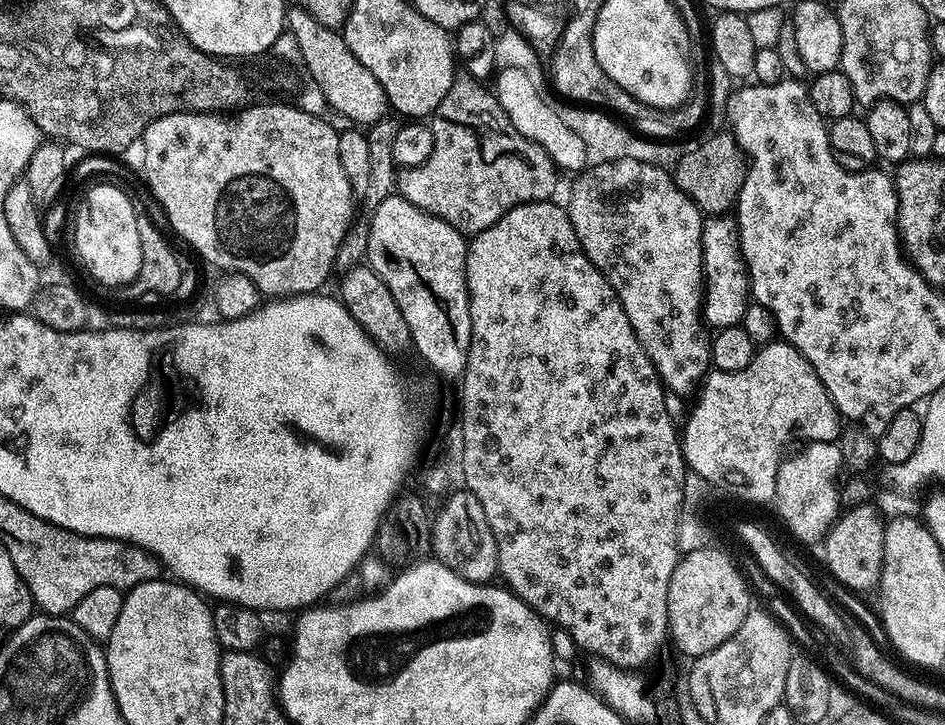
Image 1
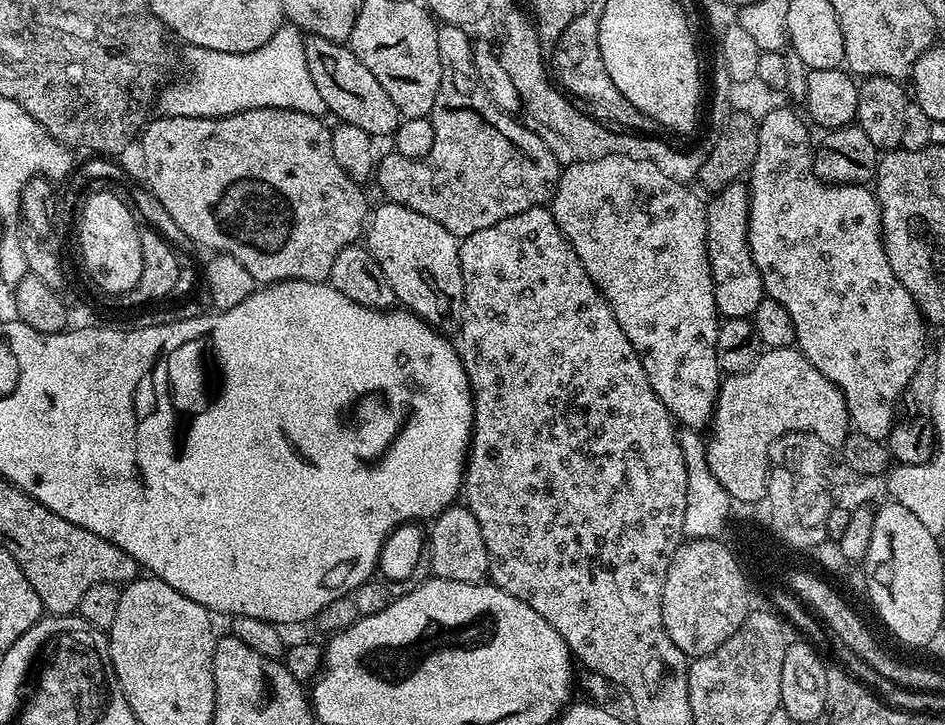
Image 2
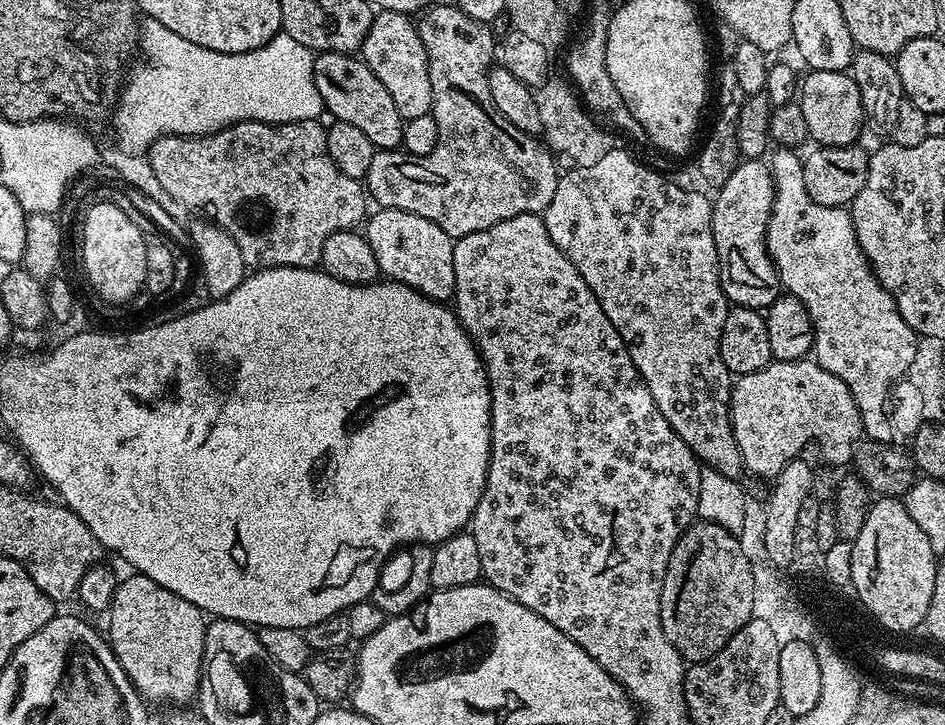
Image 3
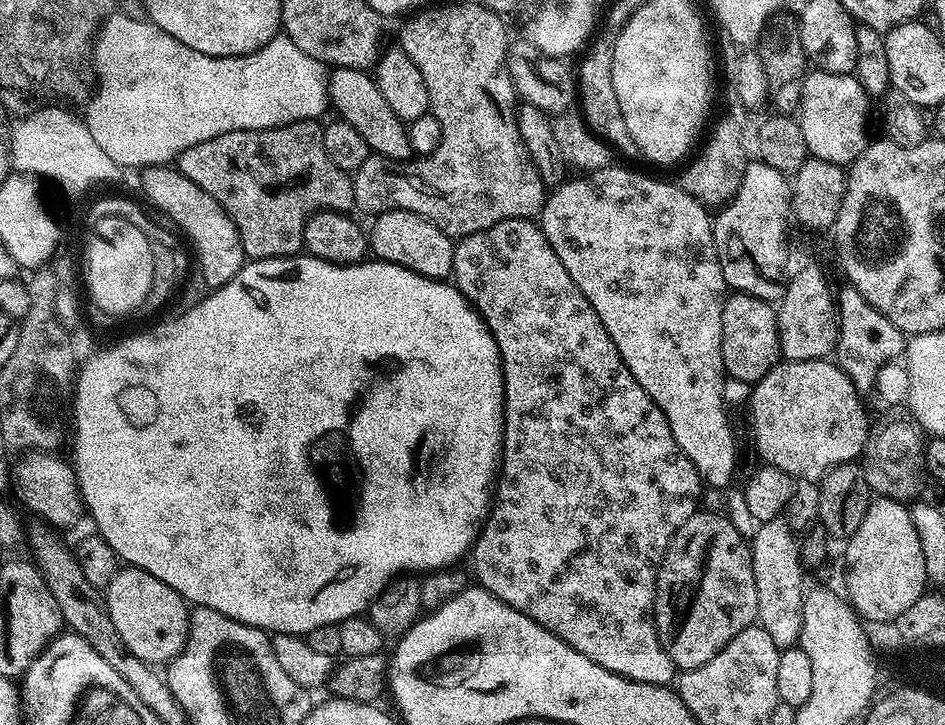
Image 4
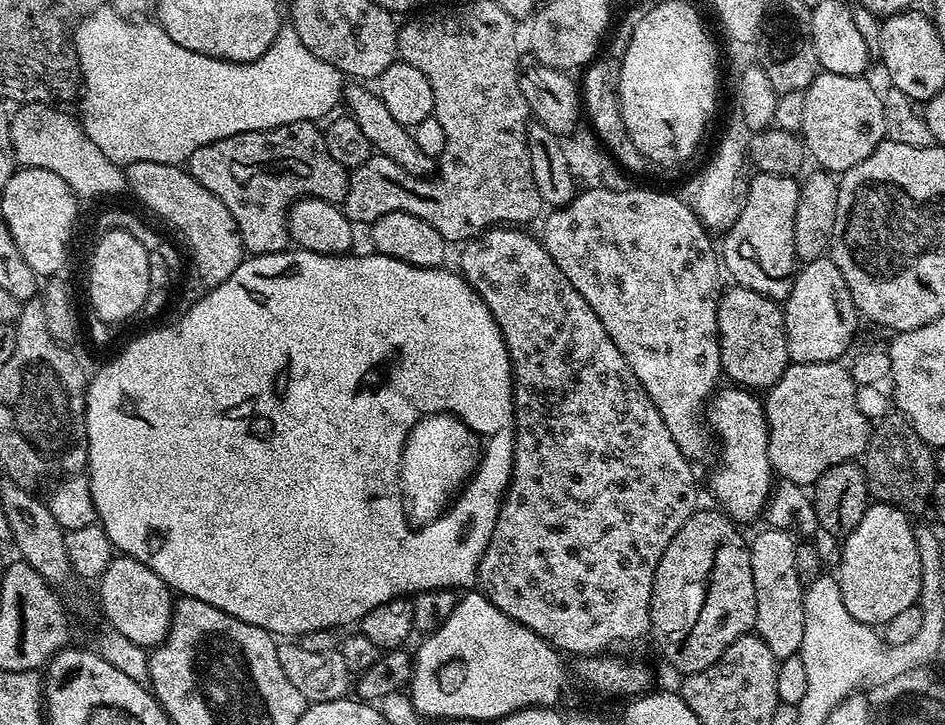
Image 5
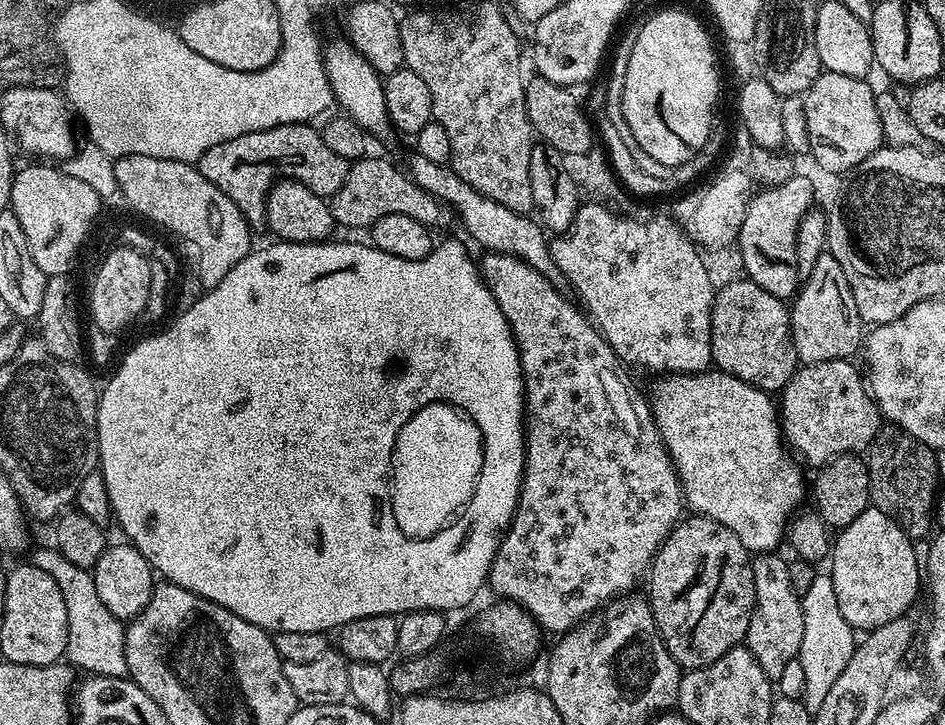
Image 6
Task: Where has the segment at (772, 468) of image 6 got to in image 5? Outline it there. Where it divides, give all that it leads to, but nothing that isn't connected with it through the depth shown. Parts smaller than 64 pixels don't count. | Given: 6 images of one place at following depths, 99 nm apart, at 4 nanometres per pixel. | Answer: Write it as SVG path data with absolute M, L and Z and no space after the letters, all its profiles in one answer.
M739 386L721 387L711 393L706 404L706 424L720 439L720 465L708 484L721 509L737 522L752 520L765 511L774 485L774 473L768 453L768 423L761 397Z

